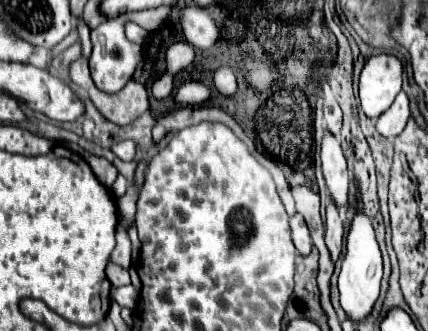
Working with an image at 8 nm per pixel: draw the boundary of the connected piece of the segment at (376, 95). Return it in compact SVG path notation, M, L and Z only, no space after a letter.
M374 54L360 74L360 102L368 118L378 118L388 110L402 90L404 64L394 54Z

